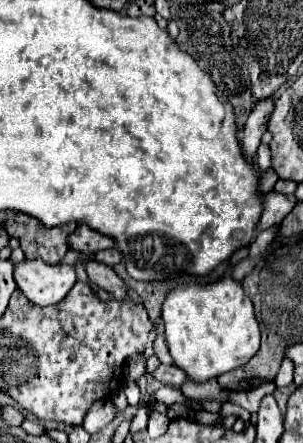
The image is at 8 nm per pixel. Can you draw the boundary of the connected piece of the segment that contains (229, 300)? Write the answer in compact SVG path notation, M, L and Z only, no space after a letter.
M223 277L213 283L187 283L171 289L163 301L161 317L165 321L165 339L167 339L171 357L175 365L187 371L187 377L193 381L207 381L211 377L219 377L225 371L237 369L245 365L259 349L261 333L259 333L259 323L255 319L253 303L245 295L241 283L231 277Z

